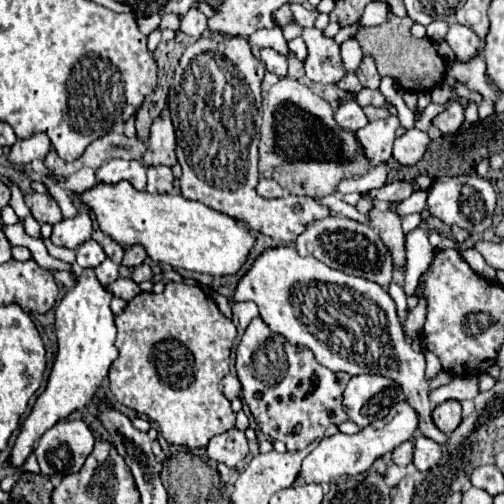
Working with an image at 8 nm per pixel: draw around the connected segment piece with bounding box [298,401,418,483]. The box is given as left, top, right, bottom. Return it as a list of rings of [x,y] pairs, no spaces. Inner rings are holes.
[[[398,403],[390,409],[390,413],[376,423],[370,423],[368,427],[364,427],[360,433],[356,435],[344,435],[344,433],[336,433],[332,437],[324,437],[318,447],[308,453],[308,457],[302,461],[300,465],[300,473],[298,477],[304,483],[332,483],[342,475],[356,475],[362,473],[366,469],[370,469],[370,465],[382,457],[384,453],[394,451],[394,447],[398,447],[404,441],[410,441],[412,433],[418,427],[418,415],[416,411],[406,403]]]

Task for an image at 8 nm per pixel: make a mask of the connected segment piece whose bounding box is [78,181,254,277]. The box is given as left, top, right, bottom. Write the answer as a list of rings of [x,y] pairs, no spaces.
[[[120,181],[114,185],[96,183],[82,191],[78,199],[92,209],[100,229],[118,245],[124,249],[142,245],[154,263],[168,263],[174,269],[190,269],[212,277],[232,275],[244,265],[254,245],[254,237],[246,227],[236,225],[232,217],[182,195],[152,195],[136,191],[128,181]]]

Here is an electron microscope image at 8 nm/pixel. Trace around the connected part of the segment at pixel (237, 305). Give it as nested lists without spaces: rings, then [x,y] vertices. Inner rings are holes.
[[[234,301],[232,311],[234,311],[234,315],[238,317],[242,329],[248,327],[248,323],[258,315],[258,307],[256,307],[254,301]]]

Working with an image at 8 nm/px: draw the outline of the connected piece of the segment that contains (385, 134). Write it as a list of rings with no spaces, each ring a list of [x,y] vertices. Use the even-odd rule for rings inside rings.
[[[390,115],[388,119],[372,121],[366,127],[356,131],[356,141],[364,149],[366,159],[370,161],[370,167],[376,167],[392,157],[392,143],[396,139],[396,129],[400,127],[398,117]]]

